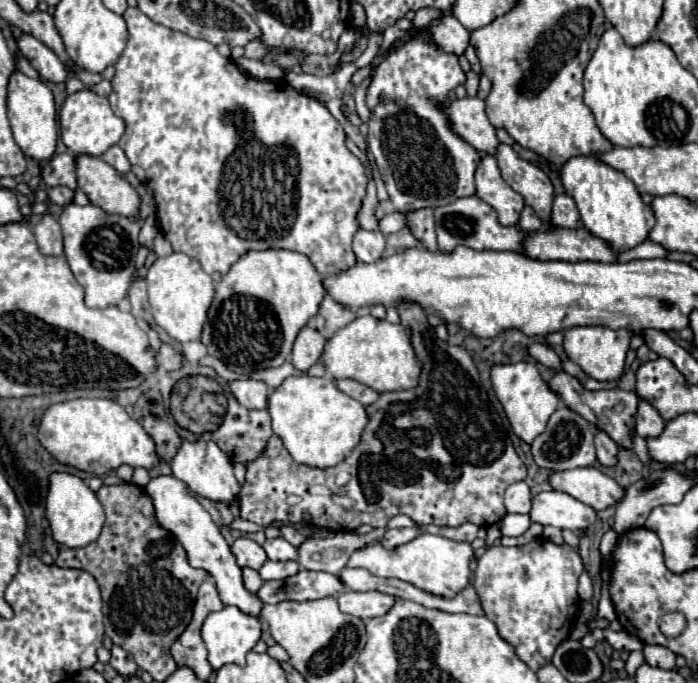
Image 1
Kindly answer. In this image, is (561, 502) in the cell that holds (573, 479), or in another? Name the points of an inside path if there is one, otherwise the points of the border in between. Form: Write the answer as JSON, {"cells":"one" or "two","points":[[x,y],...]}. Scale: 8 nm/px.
{"cells":"two","points":[[549,488],[566,492],[566,494],[570,494],[576,500],[592,506],[599,513]]}

